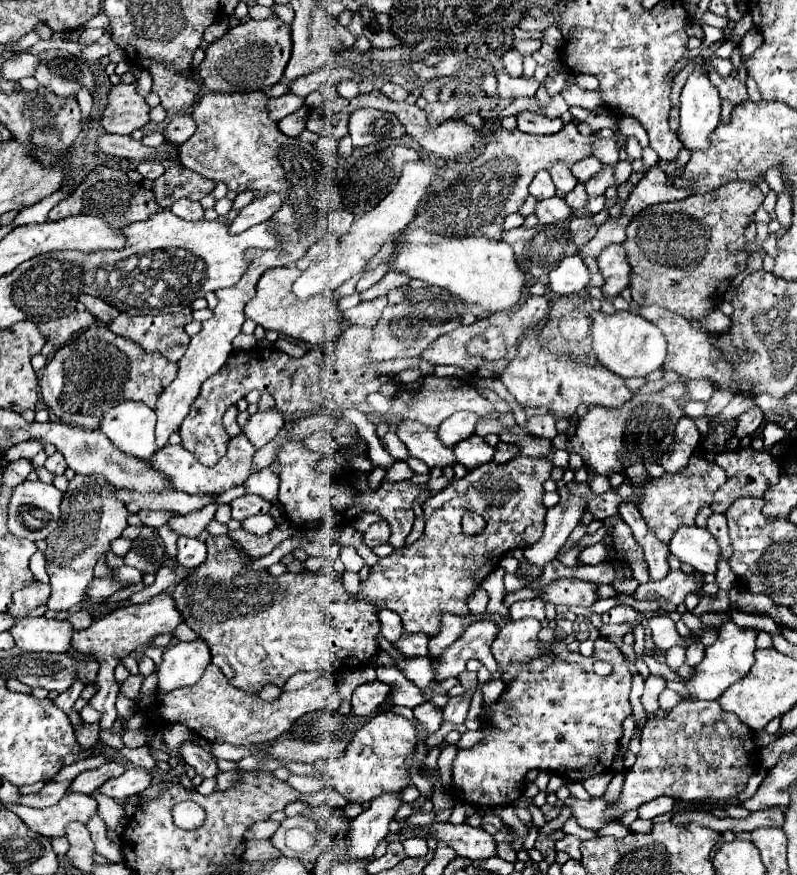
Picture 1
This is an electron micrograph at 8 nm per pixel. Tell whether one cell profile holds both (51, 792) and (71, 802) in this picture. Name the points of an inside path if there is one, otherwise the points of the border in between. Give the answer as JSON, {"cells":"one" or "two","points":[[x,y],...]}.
{"cells":"two","points":[[19,804],[33,808],[51,807],[56,805],[69,790]]}

